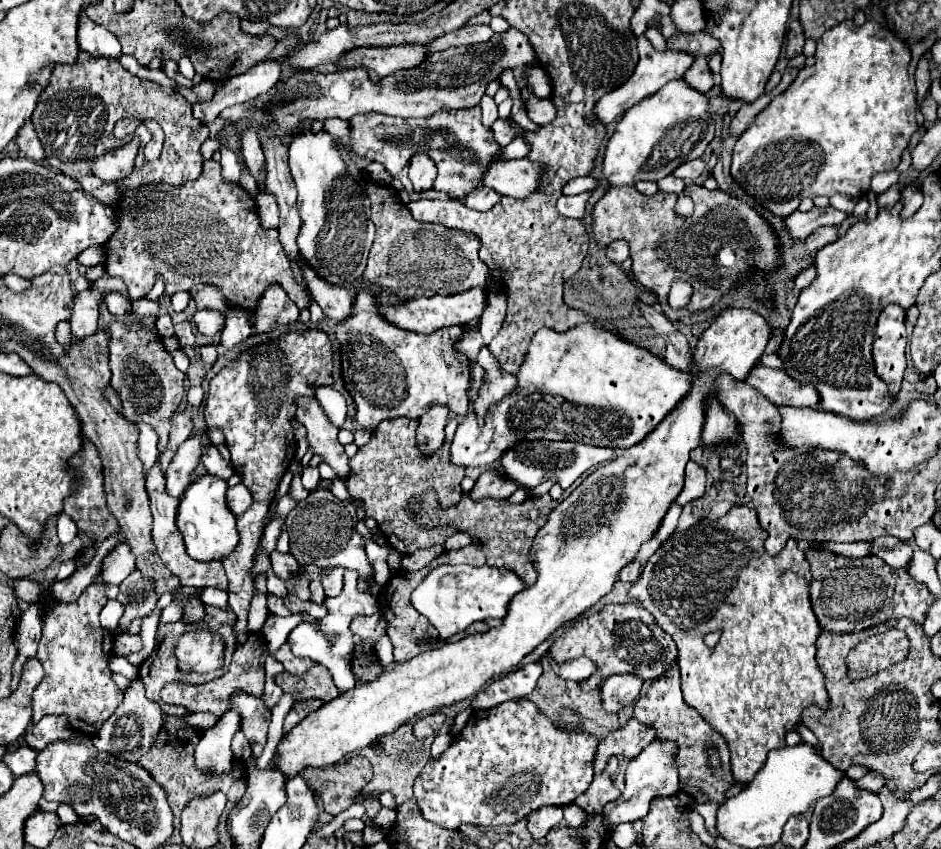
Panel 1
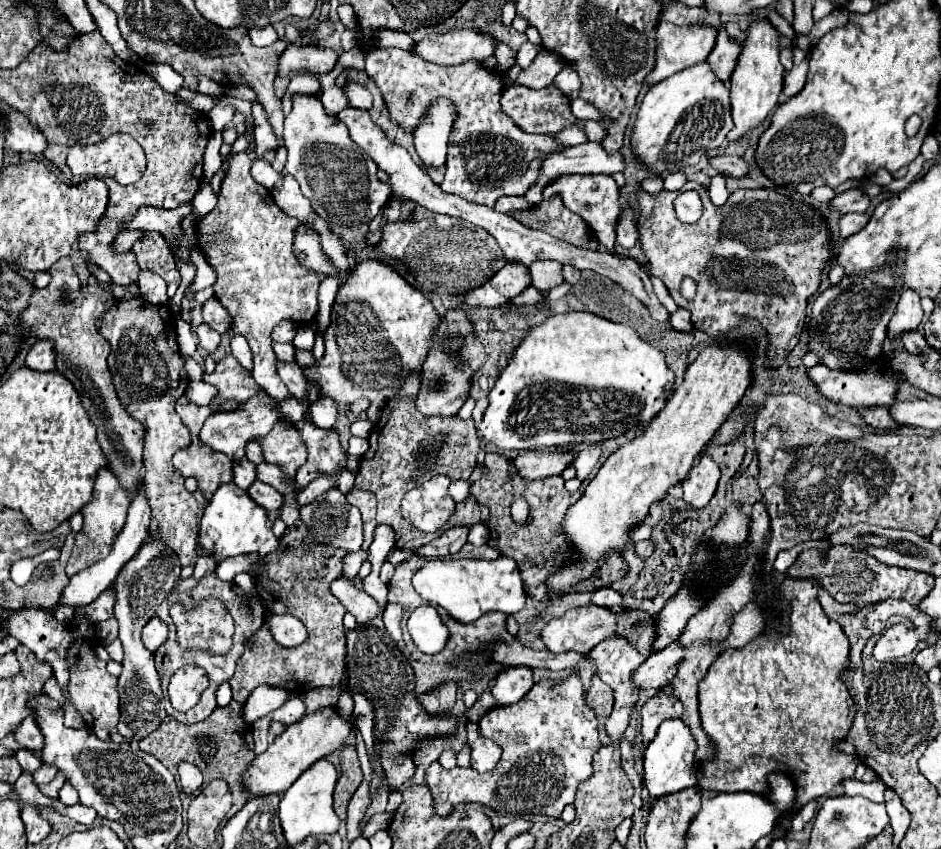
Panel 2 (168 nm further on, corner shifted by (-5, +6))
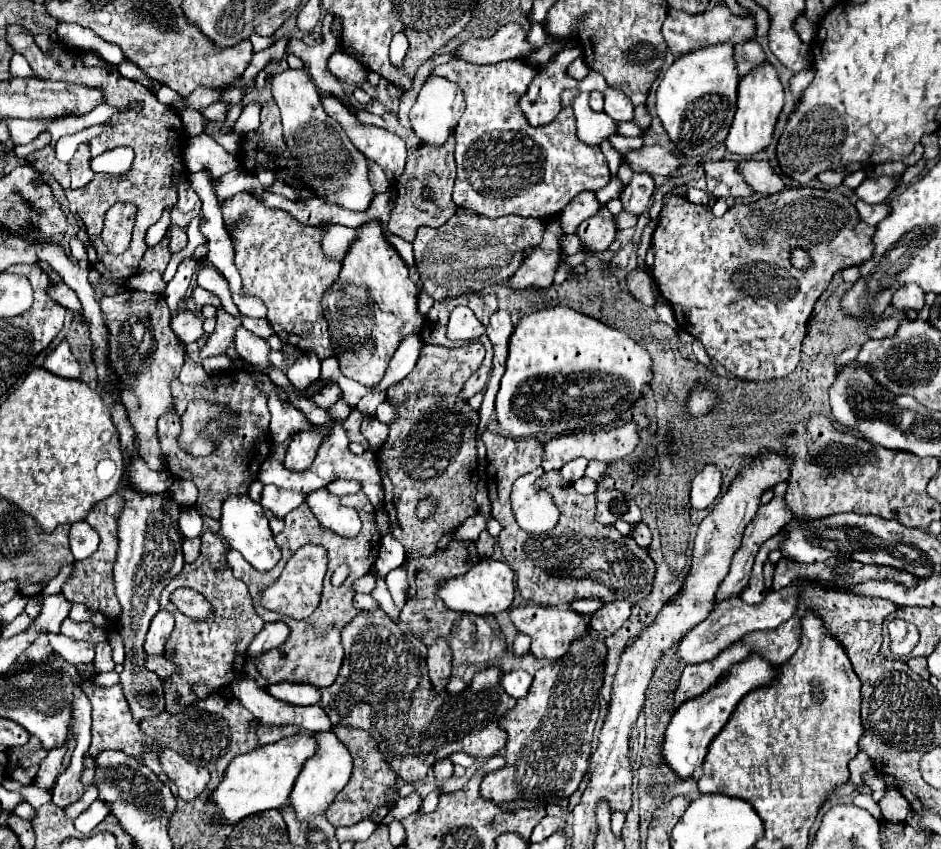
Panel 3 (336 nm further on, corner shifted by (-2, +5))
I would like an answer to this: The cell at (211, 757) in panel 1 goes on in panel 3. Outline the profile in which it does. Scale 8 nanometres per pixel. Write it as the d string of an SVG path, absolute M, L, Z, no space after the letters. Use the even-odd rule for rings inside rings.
M276 684L266 688L266 692L270 692L272 696L276 696L282 702L288 704L296 704L296 706L308 706L308 704L318 704L320 700L320 690L310 686L310 684Z

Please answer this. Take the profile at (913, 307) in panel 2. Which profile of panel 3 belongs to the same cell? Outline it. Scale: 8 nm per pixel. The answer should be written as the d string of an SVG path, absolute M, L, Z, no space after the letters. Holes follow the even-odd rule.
M908 284L908 286L902 286L894 298L892 298L892 304L898 312L908 312L908 310L914 310L914 312L920 312L922 306L924 306L924 292L920 286L916 284Z

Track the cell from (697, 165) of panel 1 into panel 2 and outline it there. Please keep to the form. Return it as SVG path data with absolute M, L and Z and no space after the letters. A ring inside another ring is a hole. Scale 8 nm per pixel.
M723 155L713 157L713 167L725 177L725 179L741 179L749 173L749 165L739 155Z

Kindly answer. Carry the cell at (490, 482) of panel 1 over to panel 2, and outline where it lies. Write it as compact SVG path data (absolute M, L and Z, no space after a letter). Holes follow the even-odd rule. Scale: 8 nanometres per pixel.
M535 449L535 451L519 453L513 463L525 479L533 481L533 479L549 477L549 475L559 475L573 459L575 455L571 455L569 451Z

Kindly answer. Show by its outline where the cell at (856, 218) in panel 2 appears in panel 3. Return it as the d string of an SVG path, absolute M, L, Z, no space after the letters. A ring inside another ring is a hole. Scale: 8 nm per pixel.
M858 200L854 206L858 208L858 214L862 216L862 222L866 222L866 224L870 224L870 226L876 226L876 224L878 224L880 220L884 220L884 218L888 216L888 212L890 212L890 206L888 206L888 204L870 206L870 204Z

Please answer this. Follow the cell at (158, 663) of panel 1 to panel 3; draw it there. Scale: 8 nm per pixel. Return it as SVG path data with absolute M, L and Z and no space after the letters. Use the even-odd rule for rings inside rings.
M214 532L202 534L202 548L200 548L200 556L196 558L196 562L184 564L182 572L176 578L172 578L172 582L162 590L160 608L172 612L176 618L176 626L164 648L164 658L176 666L176 672L172 672L168 678L162 680L166 710L174 714L176 708L188 708L190 704L200 700L194 694L196 684L206 686L208 696L212 696L220 688L230 686L236 678L242 676L246 648L250 646L254 636L264 628L264 620L256 614L252 606L252 596L246 584L234 578L232 570L226 566L224 542ZM180 586L192 586L194 590L204 594L212 602L214 614L204 622L192 622L186 616L182 616L170 604L170 594ZM176 696L180 696L178 702L176 702Z

